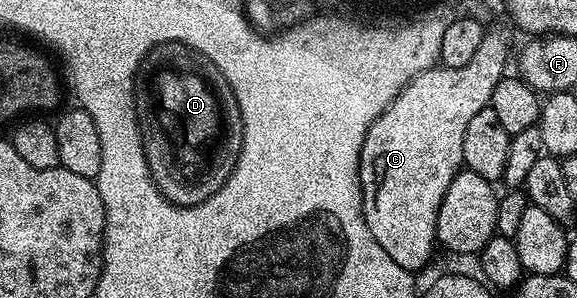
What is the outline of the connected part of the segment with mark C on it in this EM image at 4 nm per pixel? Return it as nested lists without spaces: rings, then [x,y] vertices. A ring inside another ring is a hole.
[[[489,28],[485,32],[478,52],[470,63],[462,67],[440,65],[422,71],[409,85],[404,86],[392,100],[380,118],[366,131],[366,139],[360,152],[360,186],[364,196],[364,218],[370,235],[386,250],[386,255],[394,259],[404,269],[416,271],[432,257],[432,248],[437,248],[436,228],[438,211],[442,199],[454,183],[454,175],[464,164],[462,155],[462,135],[466,126],[478,111],[489,108],[494,95],[494,87],[506,75],[508,65],[508,37],[500,29]]]

